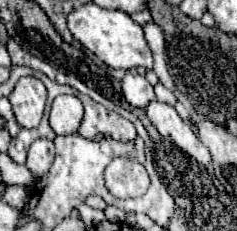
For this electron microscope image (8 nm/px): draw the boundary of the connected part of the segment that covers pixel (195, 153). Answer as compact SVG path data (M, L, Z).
M152 101L146 107L146 115L152 121L152 125L158 129L158 133L162 137L170 137L170 141L182 149L184 153L188 153L192 159L196 159L200 165L210 165L212 157L206 149L206 145L194 135L194 131L190 129L190 125L186 125L180 115L176 113L174 107L160 103L160 101Z

